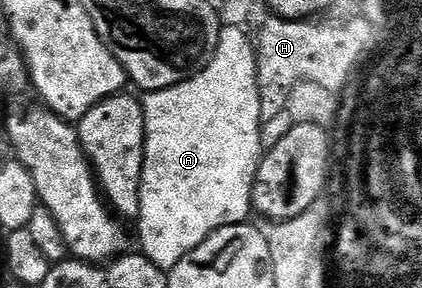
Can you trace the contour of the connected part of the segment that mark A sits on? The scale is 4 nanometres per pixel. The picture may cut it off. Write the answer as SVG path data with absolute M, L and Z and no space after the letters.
M224 25L220 32L216 55L203 72L197 73L196 76L188 78L179 85L173 85L169 89L148 91L141 101L145 116L145 159L141 177L141 216L136 219L135 226L137 226L138 236L141 237L140 253L144 254L146 258L150 258L160 270L168 272L175 268L175 264L179 264L179 260L183 260L183 256L187 256L195 248L199 248L199 244L203 244L203 240L207 240L207 236L211 236L211 232L224 226L242 225L248 219L245 217L253 210L253 185L257 179L257 169L261 166L263 157L263 145L261 146L263 119L260 116L256 47L252 37L241 26Z

